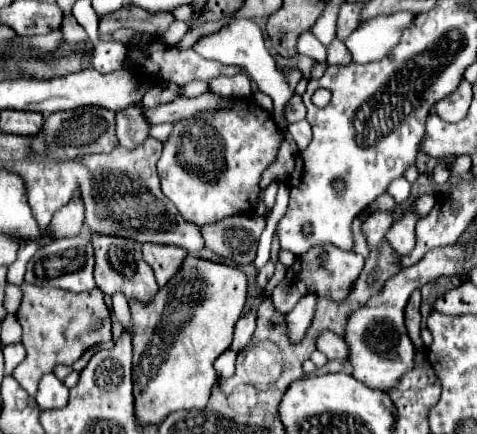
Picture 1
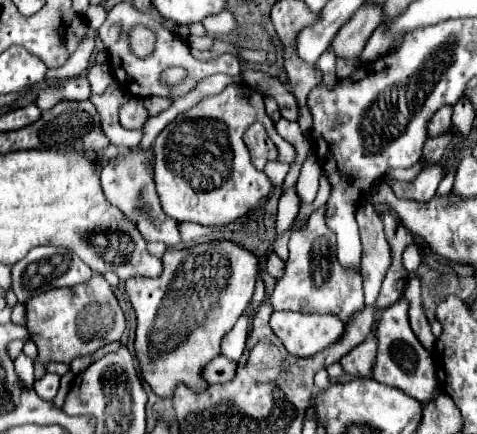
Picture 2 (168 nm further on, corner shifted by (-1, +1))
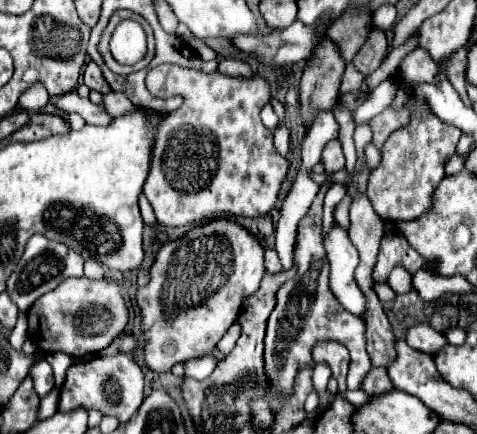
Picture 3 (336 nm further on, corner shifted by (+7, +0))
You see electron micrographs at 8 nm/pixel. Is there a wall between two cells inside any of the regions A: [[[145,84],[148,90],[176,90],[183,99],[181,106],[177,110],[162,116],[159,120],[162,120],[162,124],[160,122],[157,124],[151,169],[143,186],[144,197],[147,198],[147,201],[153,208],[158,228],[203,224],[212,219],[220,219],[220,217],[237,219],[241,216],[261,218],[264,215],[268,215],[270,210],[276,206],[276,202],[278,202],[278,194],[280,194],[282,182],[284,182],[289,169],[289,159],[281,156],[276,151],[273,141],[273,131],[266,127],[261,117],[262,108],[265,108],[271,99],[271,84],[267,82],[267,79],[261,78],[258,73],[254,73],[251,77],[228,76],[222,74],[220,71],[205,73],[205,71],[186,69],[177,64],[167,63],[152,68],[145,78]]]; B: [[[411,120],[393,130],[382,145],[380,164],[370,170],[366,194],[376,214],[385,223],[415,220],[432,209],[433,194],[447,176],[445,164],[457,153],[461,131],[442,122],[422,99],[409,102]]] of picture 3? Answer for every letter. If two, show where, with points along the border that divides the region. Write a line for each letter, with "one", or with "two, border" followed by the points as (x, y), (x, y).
A: one
B: one

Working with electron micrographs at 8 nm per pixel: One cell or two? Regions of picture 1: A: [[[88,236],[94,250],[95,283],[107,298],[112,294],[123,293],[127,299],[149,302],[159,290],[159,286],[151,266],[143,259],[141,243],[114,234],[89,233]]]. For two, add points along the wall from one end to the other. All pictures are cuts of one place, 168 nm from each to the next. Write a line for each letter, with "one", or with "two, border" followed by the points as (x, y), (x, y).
A: one

